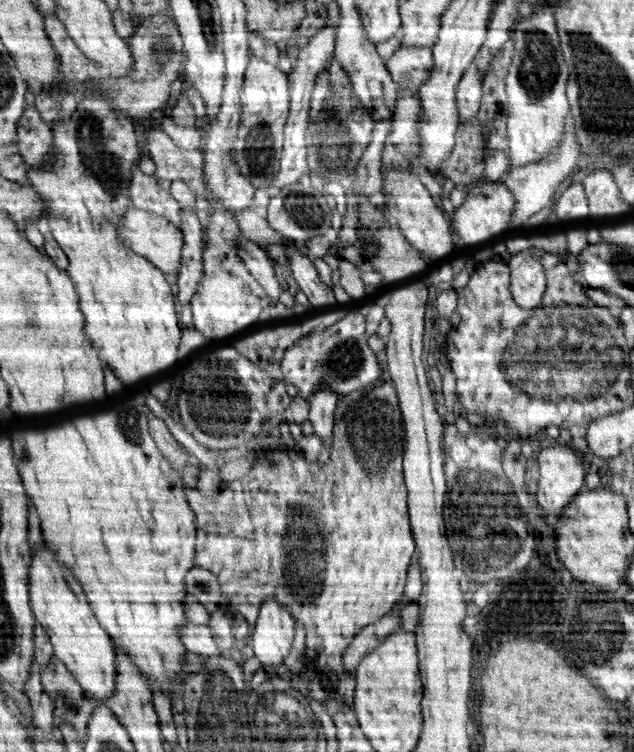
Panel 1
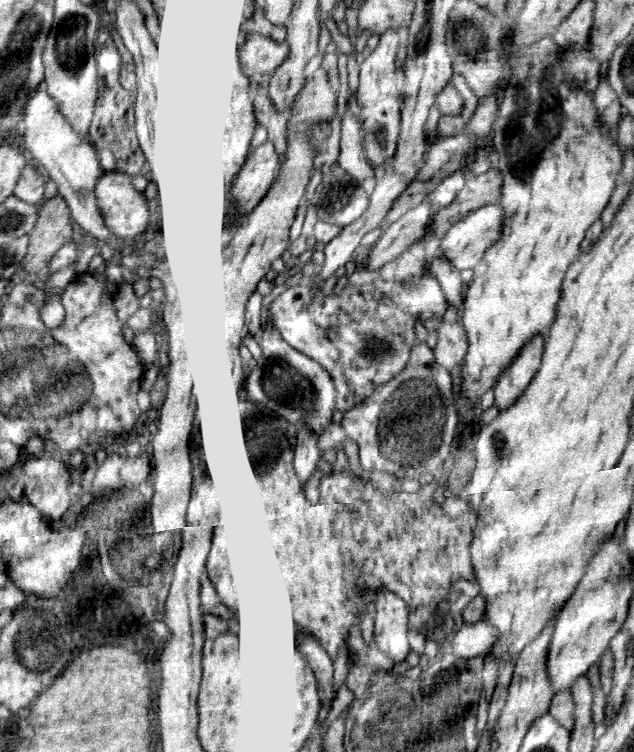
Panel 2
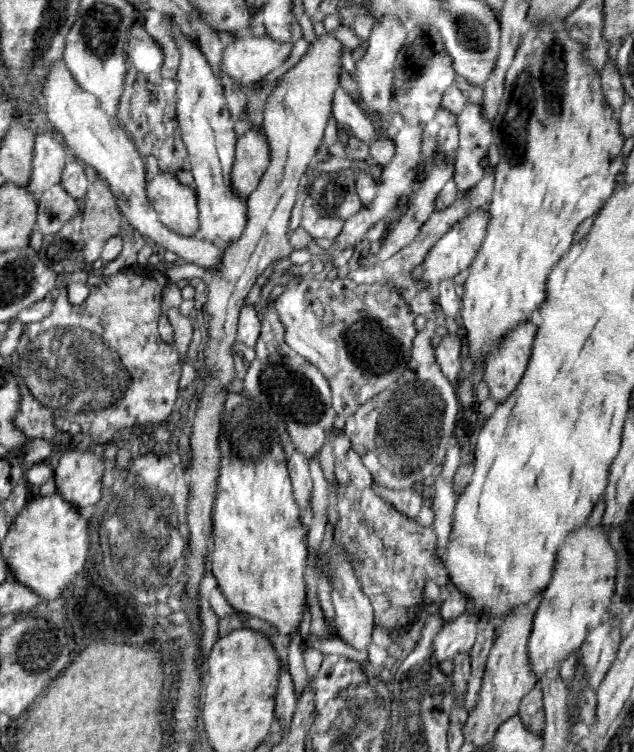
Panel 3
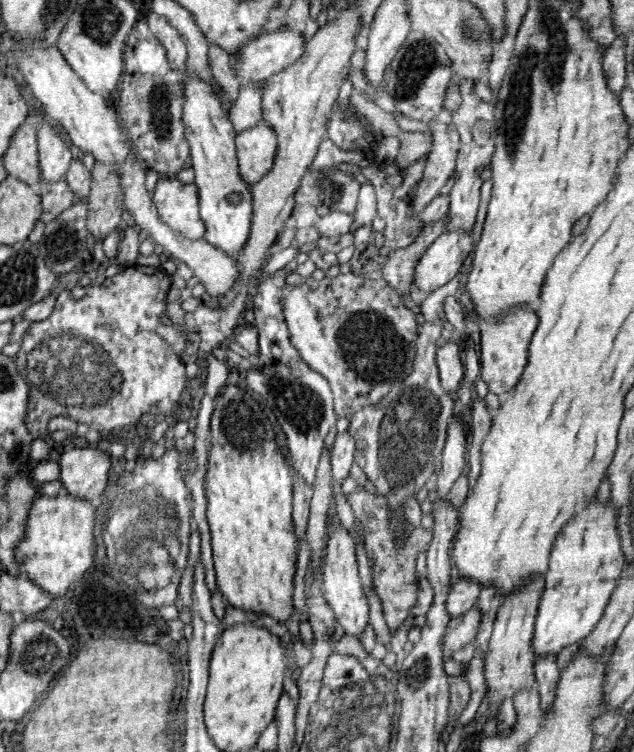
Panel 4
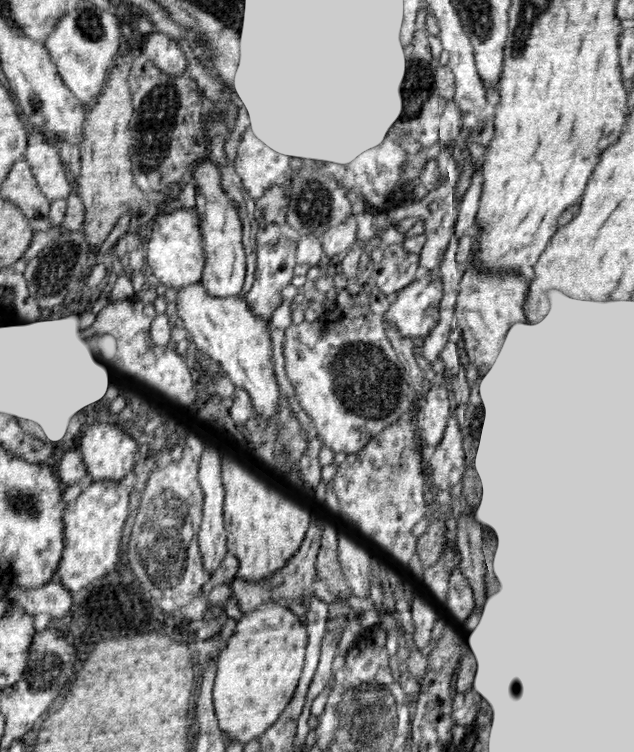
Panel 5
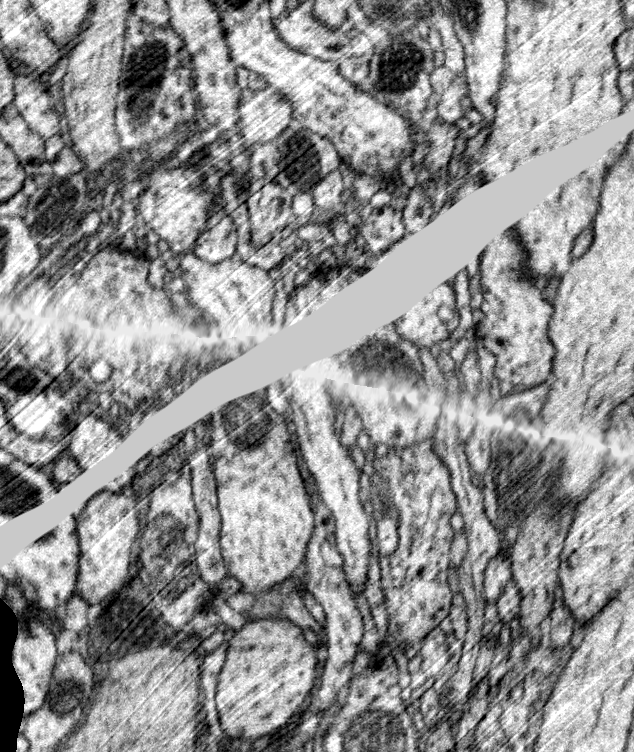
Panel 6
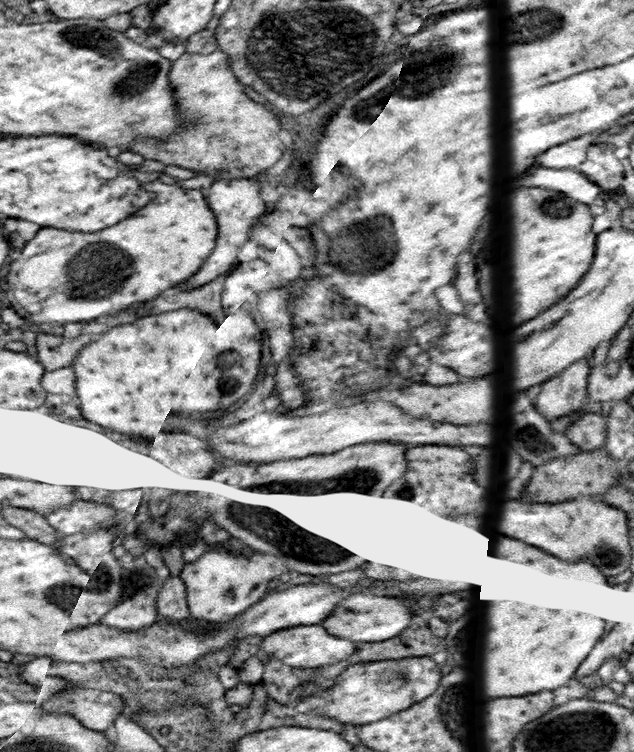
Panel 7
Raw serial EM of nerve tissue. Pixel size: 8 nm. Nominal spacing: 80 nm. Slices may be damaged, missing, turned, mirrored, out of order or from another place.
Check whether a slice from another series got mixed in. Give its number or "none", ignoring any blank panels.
7

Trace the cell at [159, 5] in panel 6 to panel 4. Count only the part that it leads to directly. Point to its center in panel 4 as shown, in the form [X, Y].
[176, 49]

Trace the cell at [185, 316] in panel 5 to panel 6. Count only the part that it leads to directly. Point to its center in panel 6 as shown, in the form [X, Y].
[242, 298]

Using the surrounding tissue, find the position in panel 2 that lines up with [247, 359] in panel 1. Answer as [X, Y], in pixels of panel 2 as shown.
[380, 380]

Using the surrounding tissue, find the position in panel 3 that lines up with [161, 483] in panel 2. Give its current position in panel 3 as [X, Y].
[193, 479]

